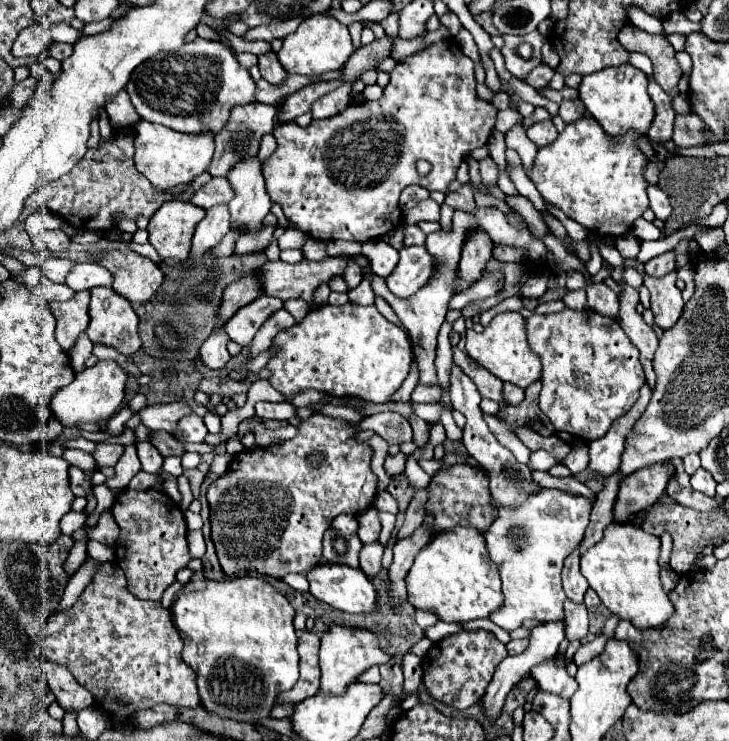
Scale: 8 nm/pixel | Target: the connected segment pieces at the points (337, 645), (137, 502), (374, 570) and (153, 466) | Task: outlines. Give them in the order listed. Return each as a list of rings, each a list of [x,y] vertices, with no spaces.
[[[331,625],[329,631],[321,637],[321,649],[319,649],[319,663],[321,663],[321,691],[325,693],[343,693],[347,685],[355,683],[357,677],[381,663],[389,663],[391,657],[381,651],[377,633],[369,629],[359,627],[343,627],[343,625]]]
[[[125,489],[117,495],[111,513],[121,529],[115,543],[115,561],[125,571],[127,589],[131,589],[131,595],[137,599],[159,601],[163,591],[175,583],[175,573],[191,561],[185,539],[187,525],[179,505],[155,489]]]
[[[379,543],[373,545],[365,545],[359,551],[359,567],[367,577],[375,577],[381,569],[381,555],[383,555],[383,547]]]
[[[149,441],[137,443],[137,455],[139,455],[141,467],[149,473],[157,473],[163,467],[163,457],[159,455],[159,451]]]

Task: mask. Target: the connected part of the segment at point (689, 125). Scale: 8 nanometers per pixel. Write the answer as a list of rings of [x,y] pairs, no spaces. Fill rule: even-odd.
[[[695,113],[677,115],[671,139],[677,147],[703,145],[705,143],[705,139],[703,139],[703,121]]]

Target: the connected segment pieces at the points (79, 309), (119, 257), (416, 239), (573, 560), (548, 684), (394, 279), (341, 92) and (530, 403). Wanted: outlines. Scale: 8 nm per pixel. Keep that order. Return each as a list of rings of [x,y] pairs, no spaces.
[[[79,291],[73,299],[63,303],[51,303],[51,309],[57,319],[57,343],[63,351],[69,351],[89,325],[89,291]]]
[[[101,249],[97,263],[111,271],[113,291],[131,303],[151,301],[163,281],[159,265],[129,249]]]
[[[407,225],[405,227],[405,245],[423,245],[423,243],[425,243],[423,231],[419,231],[417,225]]]
[[[571,553],[565,559],[565,567],[563,567],[563,589],[567,599],[575,601],[575,603],[583,603],[583,595],[587,591],[587,581],[583,579],[581,571],[579,571],[579,553]]]
[[[549,659],[547,663],[539,663],[539,667],[533,667],[531,677],[539,681],[541,691],[557,693],[565,699],[571,699],[571,695],[577,687],[577,681],[573,677],[569,677],[567,669],[557,665],[555,659]]]
[[[403,247],[399,251],[399,263],[385,283],[389,291],[397,297],[411,297],[419,287],[423,287],[435,271],[435,261],[425,247]]]
[[[360,77],[356,79],[351,79],[347,83],[343,83],[343,87],[337,87],[335,91],[323,95],[321,99],[317,99],[313,103],[313,119],[329,119],[333,115],[339,115],[341,111],[347,109],[349,105],[349,95],[351,95],[351,87]]]
[[[535,381],[531,387],[525,389],[525,399],[519,405],[505,405],[495,415],[503,419],[509,425],[509,429],[529,423],[531,429],[537,431],[539,435],[553,435],[555,429],[551,427],[551,421],[547,419],[547,415],[543,415],[543,411],[539,411],[539,403],[537,403],[539,391],[541,391],[541,383]]]

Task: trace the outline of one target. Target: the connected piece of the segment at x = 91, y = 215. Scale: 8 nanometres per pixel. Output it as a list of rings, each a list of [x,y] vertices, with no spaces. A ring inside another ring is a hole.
[[[119,131],[113,141],[101,141],[99,149],[87,149],[85,157],[61,179],[41,187],[45,205],[61,215],[75,227],[87,227],[95,231],[113,229],[117,213],[125,213],[129,219],[145,215],[147,219],[159,209],[163,201],[175,199],[155,189],[133,163],[133,131]]]

